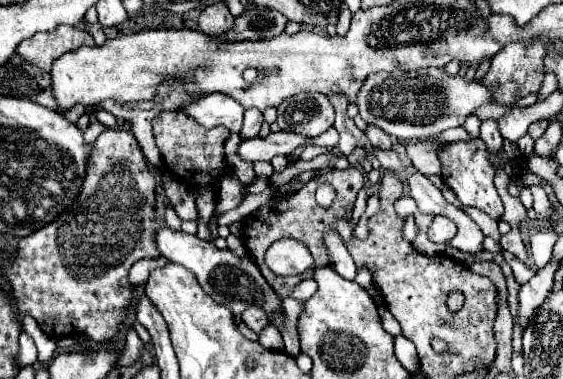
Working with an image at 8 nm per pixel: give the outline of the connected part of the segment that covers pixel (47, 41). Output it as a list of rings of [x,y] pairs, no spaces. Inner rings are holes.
[[[57,26],[53,32],[37,32],[35,36],[23,40],[17,48],[17,54],[27,58],[31,64],[51,70],[51,64],[55,58],[63,56],[69,50],[75,50],[79,46],[95,46],[89,32],[79,30],[77,26]]]

